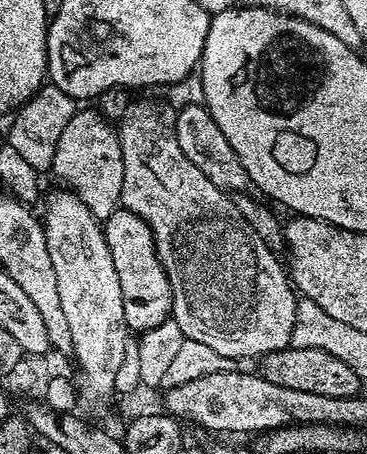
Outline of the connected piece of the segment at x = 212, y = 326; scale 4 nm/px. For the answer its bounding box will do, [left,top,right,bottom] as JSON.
[118,98,298,362]

